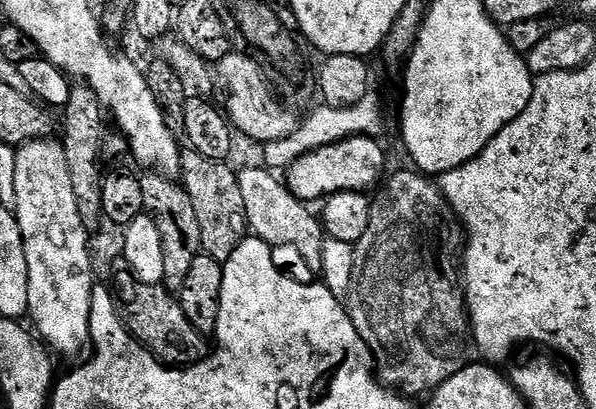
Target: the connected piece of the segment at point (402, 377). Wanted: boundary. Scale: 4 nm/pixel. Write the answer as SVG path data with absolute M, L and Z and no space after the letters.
M416 171L397 172L389 181L376 189L377 197L374 195L371 200L371 222L367 222L367 231L363 233L363 238L352 245L351 259L353 269L351 270L351 282L349 283L349 293L343 297L346 312L349 313L351 322L355 330L359 332L359 338L369 347L369 351L379 361L379 376L386 385L392 386L397 390L410 388L413 392L432 393L433 389L438 388L451 374L455 374L460 368L465 367L467 357L465 351L471 348L471 329L469 327L469 313L465 306L465 290L463 287L463 229L460 220L453 215L453 209L445 201L440 187L430 177Z

